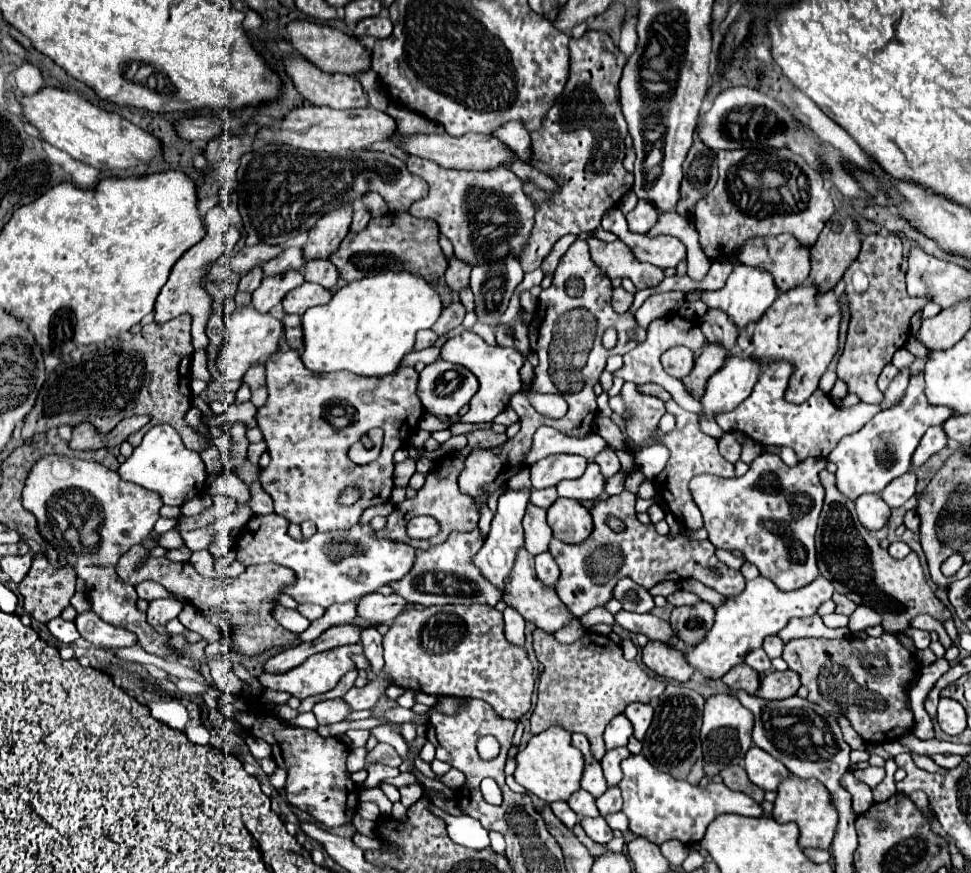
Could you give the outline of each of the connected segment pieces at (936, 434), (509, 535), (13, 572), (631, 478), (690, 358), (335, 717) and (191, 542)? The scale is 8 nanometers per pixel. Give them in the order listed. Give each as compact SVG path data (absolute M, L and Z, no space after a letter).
M929 427L919 443L919 447L915 449L913 457L911 457L911 469L917 469L919 465L923 465L933 453L941 451L947 445L947 435L943 433L941 427Z
M507 491L499 497L499 503L497 503L497 513L493 517L493 523L491 523L491 535L485 539L485 545L479 549L479 553L473 557L473 563L475 567L481 571L481 575L491 583L495 585L501 593L505 593L505 581L509 579L511 571L513 571L513 565L515 565L515 559L517 559L517 553L525 547L525 539L523 539L523 527L521 527L521 519L523 519L523 513L525 513L525 507L529 503L529 493L525 491Z
M15 555L15 557L3 557L1 559L1 569L11 577L11 581L21 583L25 579L25 575L29 573L33 563L33 555Z
M637 470L626 477L625 484L624 484L625 489L627 491L631 491L634 494L637 494L640 485L645 479L646 477L644 476L644 474L640 470Z
M675 347L661 355L661 363L665 373L669 373L675 379L683 379L691 373L695 365L695 355L687 347Z
M331 699L331 701L317 703L313 707L313 713L319 725L331 725L337 721L345 721L351 715L351 707L343 699Z
M203 527L203 529L197 529L197 531L179 531L183 535L183 541L185 545L191 549L191 551L201 551L201 549L209 549L211 543L215 541L215 527Z

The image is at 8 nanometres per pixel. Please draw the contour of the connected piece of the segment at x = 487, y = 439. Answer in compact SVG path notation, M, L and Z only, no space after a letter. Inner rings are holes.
M483 429L483 431L471 431L471 433L467 433L467 439L469 439L467 447L465 447L457 457L449 455L449 457L441 459L439 463L435 463L435 467L429 471L429 475L427 475L427 479L425 479L425 485L417 491L417 495L415 495L413 499L405 499L403 503L395 505L395 511L387 517L385 529L377 531L375 537L385 537L385 539L389 539L389 541L401 541L401 543L404 542L412 545L415 549L429 549L429 547L433 547L433 545L439 545L441 541L447 541L447 537L451 535L451 531L461 531L461 533L463 533L463 531L475 529L475 525L477 525L477 521L479 521L479 513L477 513L477 509L475 509L475 503L473 503L467 495L463 495L463 493L459 491L459 487L457 487L457 477L459 477L459 473L461 473L461 469L463 469L463 461L465 461L465 457L469 455L471 449L475 449L475 447L501 445L503 441L507 441L507 435L505 435L505 433L499 435L499 433L491 431L491 429ZM417 515L431 515L431 517L435 517L435 519L439 521L439 525L441 525L441 533L439 533L437 537L427 539L427 541L407 537L405 525L407 525L409 517L417 517Z

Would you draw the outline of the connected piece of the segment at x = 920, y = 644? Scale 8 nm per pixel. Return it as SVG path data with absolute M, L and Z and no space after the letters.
M911 627L911 629L907 631L907 635L913 639L913 643L915 643L917 649L927 649L929 643L931 643L931 637L929 637L927 631L919 631L919 629L913 629L913 627Z

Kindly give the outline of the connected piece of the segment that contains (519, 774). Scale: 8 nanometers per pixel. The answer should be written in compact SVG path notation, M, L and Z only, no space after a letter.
M555 725L539 735L533 735L531 741L517 753L517 769L513 777L519 785L535 793L539 799L553 803L553 801L567 801L571 793L575 793L581 787L579 781L583 769L585 769L583 753L573 745L571 733Z

